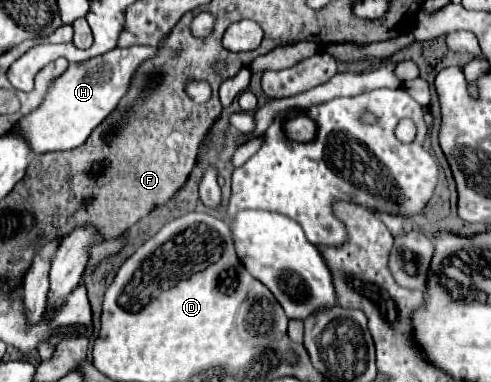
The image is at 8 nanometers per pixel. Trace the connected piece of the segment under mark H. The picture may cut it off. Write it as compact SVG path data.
M162 42L158 46L136 44L130 48L114 48L86 62L70 64L68 70L60 78L56 78L56 82L50 86L40 108L24 116L16 126L26 136L26 142L30 144L32 152L44 154L82 146L92 134L92 130L116 110L118 102L130 88L132 76L136 74L138 66L146 60L152 60L160 46Z

